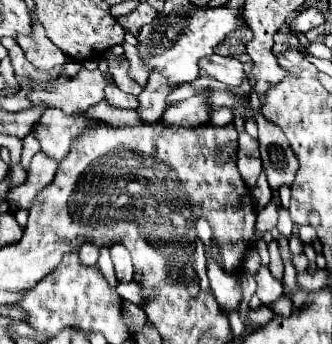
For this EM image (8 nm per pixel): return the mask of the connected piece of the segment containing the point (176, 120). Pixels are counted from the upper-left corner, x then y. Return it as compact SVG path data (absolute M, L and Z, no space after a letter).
M200 93L200 95L194 95L190 99L172 103L164 111L160 123L164 127L196 127L200 123L206 123L210 117L206 97L208 97L206 93Z

